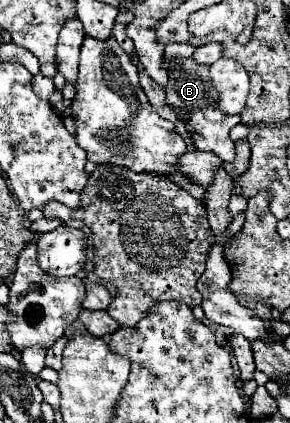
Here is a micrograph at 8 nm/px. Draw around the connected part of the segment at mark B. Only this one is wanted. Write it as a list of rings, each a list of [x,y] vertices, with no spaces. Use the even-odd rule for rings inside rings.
[[[175,57],[171,63],[163,59],[163,69],[169,73],[169,83],[163,87],[165,103],[173,107],[181,121],[185,121],[185,131],[193,139],[197,151],[209,151],[215,153],[221,161],[233,161],[235,143],[231,141],[229,131],[239,123],[239,115],[225,115],[217,107],[217,89],[209,79],[209,67],[195,63],[193,57]],[[171,63],[175,63],[173,69]]]

